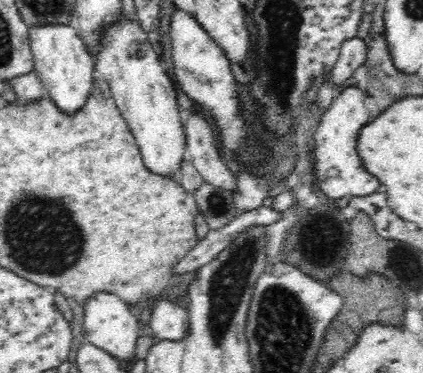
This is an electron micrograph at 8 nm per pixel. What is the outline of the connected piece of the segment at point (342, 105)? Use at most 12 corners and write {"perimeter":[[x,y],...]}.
{"perimeter":[[343,86],[314,133],[328,198],[368,196],[380,180],[360,151],[372,94]]}

